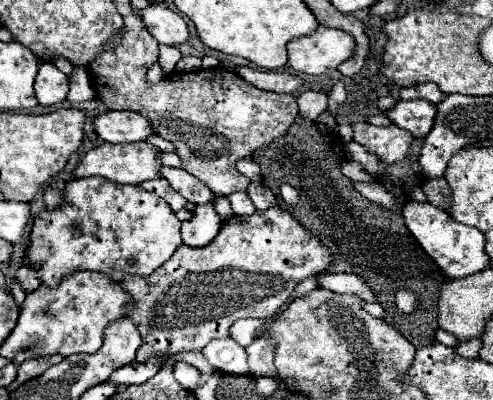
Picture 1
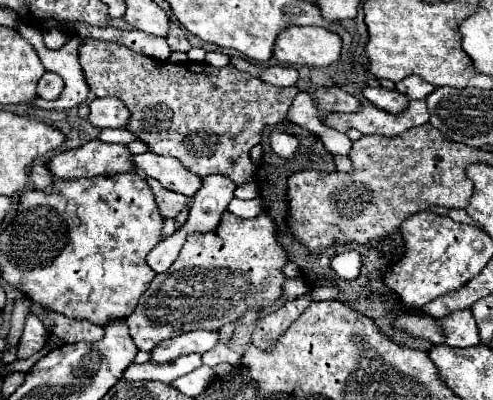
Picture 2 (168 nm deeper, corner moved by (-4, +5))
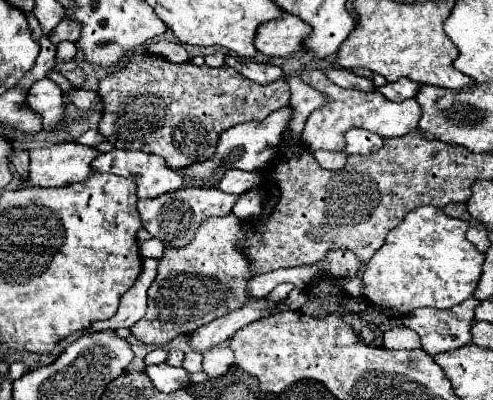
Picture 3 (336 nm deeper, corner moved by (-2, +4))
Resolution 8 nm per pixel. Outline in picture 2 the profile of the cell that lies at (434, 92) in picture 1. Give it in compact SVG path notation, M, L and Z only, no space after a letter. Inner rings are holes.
M410 75L410 77L402 79L402 81L398 81L396 89L400 93L406 93L410 99L426 99L436 87L432 83L428 83L428 81L424 81L422 77L418 77L418 75Z

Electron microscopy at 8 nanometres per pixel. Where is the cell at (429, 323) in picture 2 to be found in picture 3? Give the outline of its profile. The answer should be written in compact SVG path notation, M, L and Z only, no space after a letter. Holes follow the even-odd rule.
M406 326L400 328L390 328L388 332L384 332L384 348L388 350L404 350L404 348L420 348L420 338L416 336L416 332L412 332Z

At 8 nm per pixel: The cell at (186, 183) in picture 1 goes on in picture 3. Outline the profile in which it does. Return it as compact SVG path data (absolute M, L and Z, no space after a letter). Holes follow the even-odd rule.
M110 150L98 154L90 166L96 172L110 172L132 180L138 198L156 198L184 184L182 176L164 164L164 158L140 150Z

